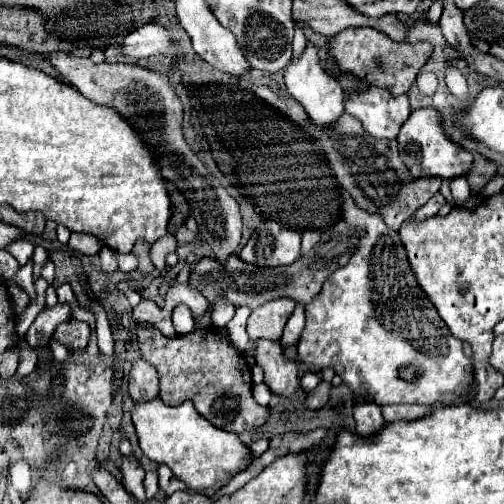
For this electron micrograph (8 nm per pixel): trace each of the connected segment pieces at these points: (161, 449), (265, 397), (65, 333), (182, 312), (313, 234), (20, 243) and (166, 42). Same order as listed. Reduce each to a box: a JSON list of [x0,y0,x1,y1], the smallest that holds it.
[[132,395,254,489],[252,382,271,405],[54,319,90,349],[172,305,194,335],[302,231,320,253],[6,239,34,265],[122,23,172,59]]

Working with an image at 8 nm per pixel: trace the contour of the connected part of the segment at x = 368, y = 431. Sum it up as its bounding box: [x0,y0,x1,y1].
[354,403,384,435]

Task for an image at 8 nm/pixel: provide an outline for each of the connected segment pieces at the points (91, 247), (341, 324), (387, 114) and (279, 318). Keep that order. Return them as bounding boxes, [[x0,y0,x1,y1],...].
[[68,233,102,255],[298,191,476,407],[346,87,410,139],[245,297,296,357]]

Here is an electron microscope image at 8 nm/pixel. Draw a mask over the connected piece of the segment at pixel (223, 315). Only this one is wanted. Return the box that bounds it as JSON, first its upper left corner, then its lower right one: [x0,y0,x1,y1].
[212,302,235,327]

